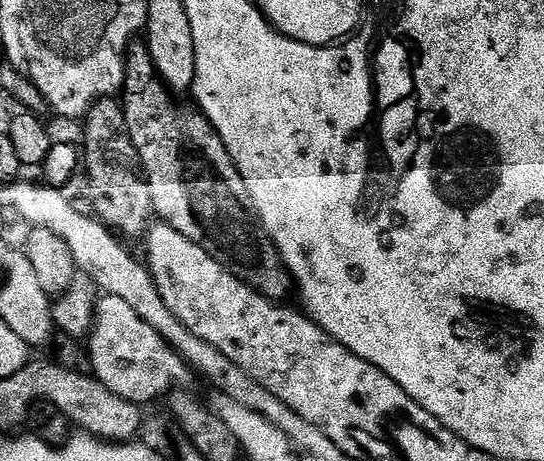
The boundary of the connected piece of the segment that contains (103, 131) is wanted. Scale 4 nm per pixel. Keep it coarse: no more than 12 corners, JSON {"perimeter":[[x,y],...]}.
{"perimeter":[[117,97],[92,104],[84,173],[98,221],[141,239],[154,201]]}

